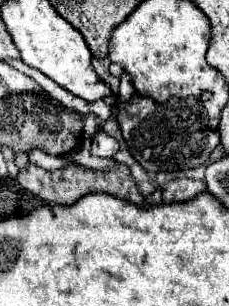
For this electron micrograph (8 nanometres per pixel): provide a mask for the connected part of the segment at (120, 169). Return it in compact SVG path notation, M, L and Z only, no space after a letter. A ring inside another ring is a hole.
M30 164L26 170L20 170L18 182L20 182L20 186L24 190L40 196L44 202L48 202L48 204L60 204L60 206L72 206L84 194L94 194L94 192L104 192L104 194L116 196L120 200L132 202L136 206L140 206L142 200L144 200L144 196L138 192L136 182L132 180L132 176L130 176L130 172L128 172L128 168L124 164L118 164L112 170L104 170L104 172L88 170L84 166L70 166L70 168L64 168L64 170L48 172L48 170L42 170L42 168Z

